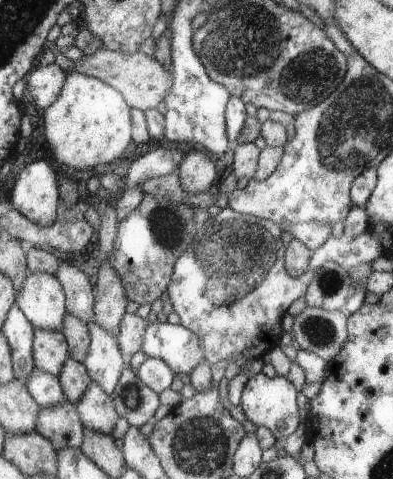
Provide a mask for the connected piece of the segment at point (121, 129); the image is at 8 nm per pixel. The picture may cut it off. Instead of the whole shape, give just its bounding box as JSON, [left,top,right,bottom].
[43,72,131,170]

